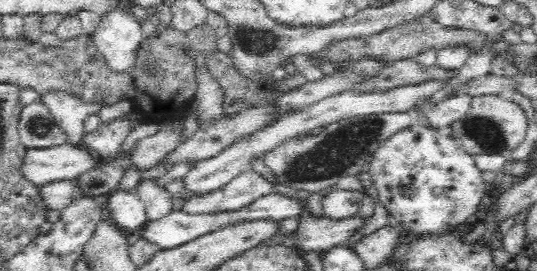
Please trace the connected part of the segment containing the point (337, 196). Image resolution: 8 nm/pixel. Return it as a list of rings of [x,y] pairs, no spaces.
[[[337,188],[326,191],[323,200],[323,216],[330,220],[353,217],[359,212],[364,195],[360,191],[344,191]]]

